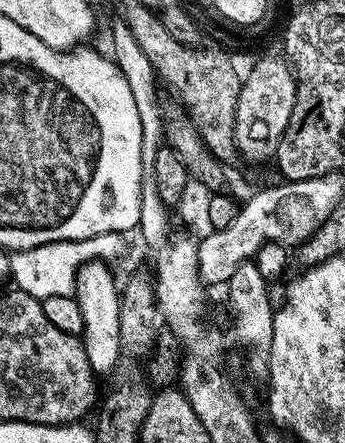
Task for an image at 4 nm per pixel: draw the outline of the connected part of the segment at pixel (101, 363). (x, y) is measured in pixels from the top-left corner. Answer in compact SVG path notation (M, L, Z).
M89 260L79 271L77 271L77 290L75 298L79 302L79 310L83 310L83 343L85 353L89 359L89 365L94 373L109 372L117 364L117 359L122 359L121 350L121 293L119 284L113 281L113 272L108 263L99 260Z

